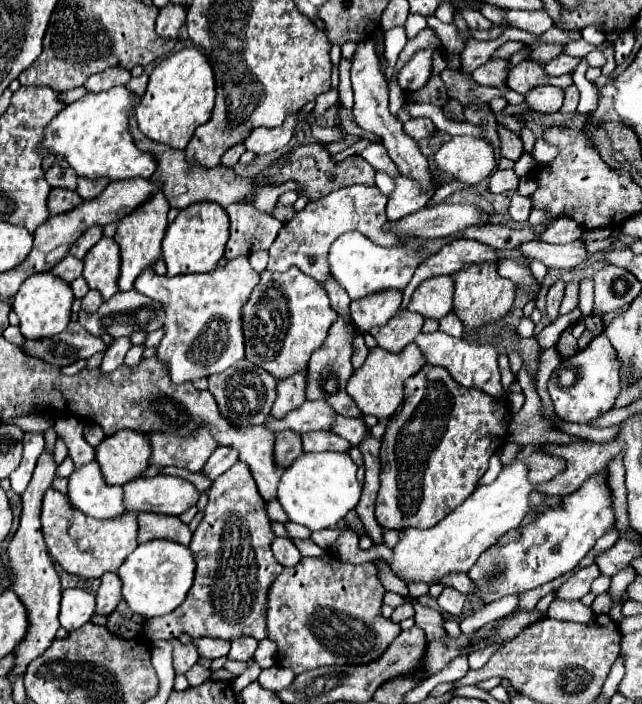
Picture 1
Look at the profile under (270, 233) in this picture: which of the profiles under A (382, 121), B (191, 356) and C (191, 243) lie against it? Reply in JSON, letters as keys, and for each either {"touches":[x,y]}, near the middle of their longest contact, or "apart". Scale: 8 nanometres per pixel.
{"A":"apart","B":{"touches":[237,257]},"C":{"touches":[229,231]}}

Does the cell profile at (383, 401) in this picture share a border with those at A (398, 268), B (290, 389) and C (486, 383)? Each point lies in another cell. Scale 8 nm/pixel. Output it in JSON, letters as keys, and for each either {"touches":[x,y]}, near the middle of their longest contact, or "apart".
{"A":"apart","B":"apart","C":{"touches":[421,351]}}

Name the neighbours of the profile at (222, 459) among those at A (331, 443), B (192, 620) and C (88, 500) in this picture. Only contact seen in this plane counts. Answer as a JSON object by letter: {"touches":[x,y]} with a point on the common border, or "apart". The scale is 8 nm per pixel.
{"A":"apart","B":{"touches":[225,470]},"C":"apart"}

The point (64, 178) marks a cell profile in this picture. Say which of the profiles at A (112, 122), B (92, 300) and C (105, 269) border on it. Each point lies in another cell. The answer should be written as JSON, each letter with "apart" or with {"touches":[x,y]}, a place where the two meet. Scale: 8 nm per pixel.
{"A":{"touches":[74,171]},"B":"apart","C":"apart"}

